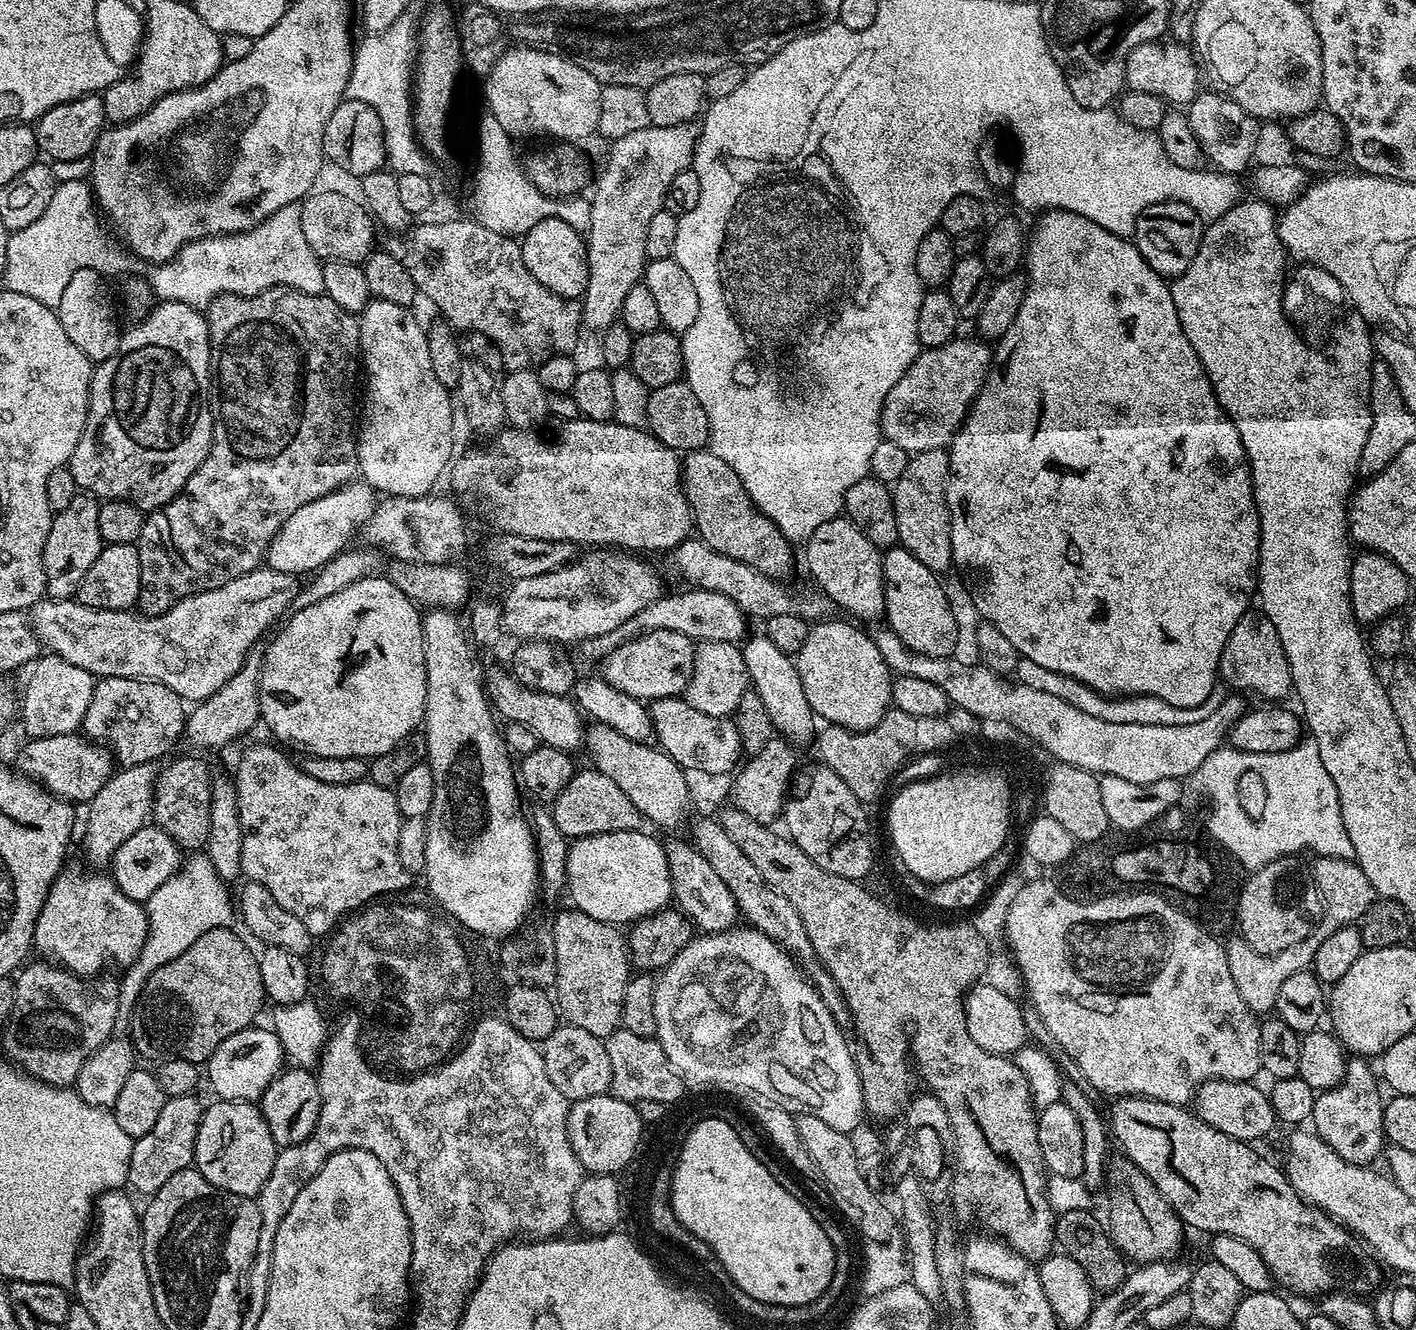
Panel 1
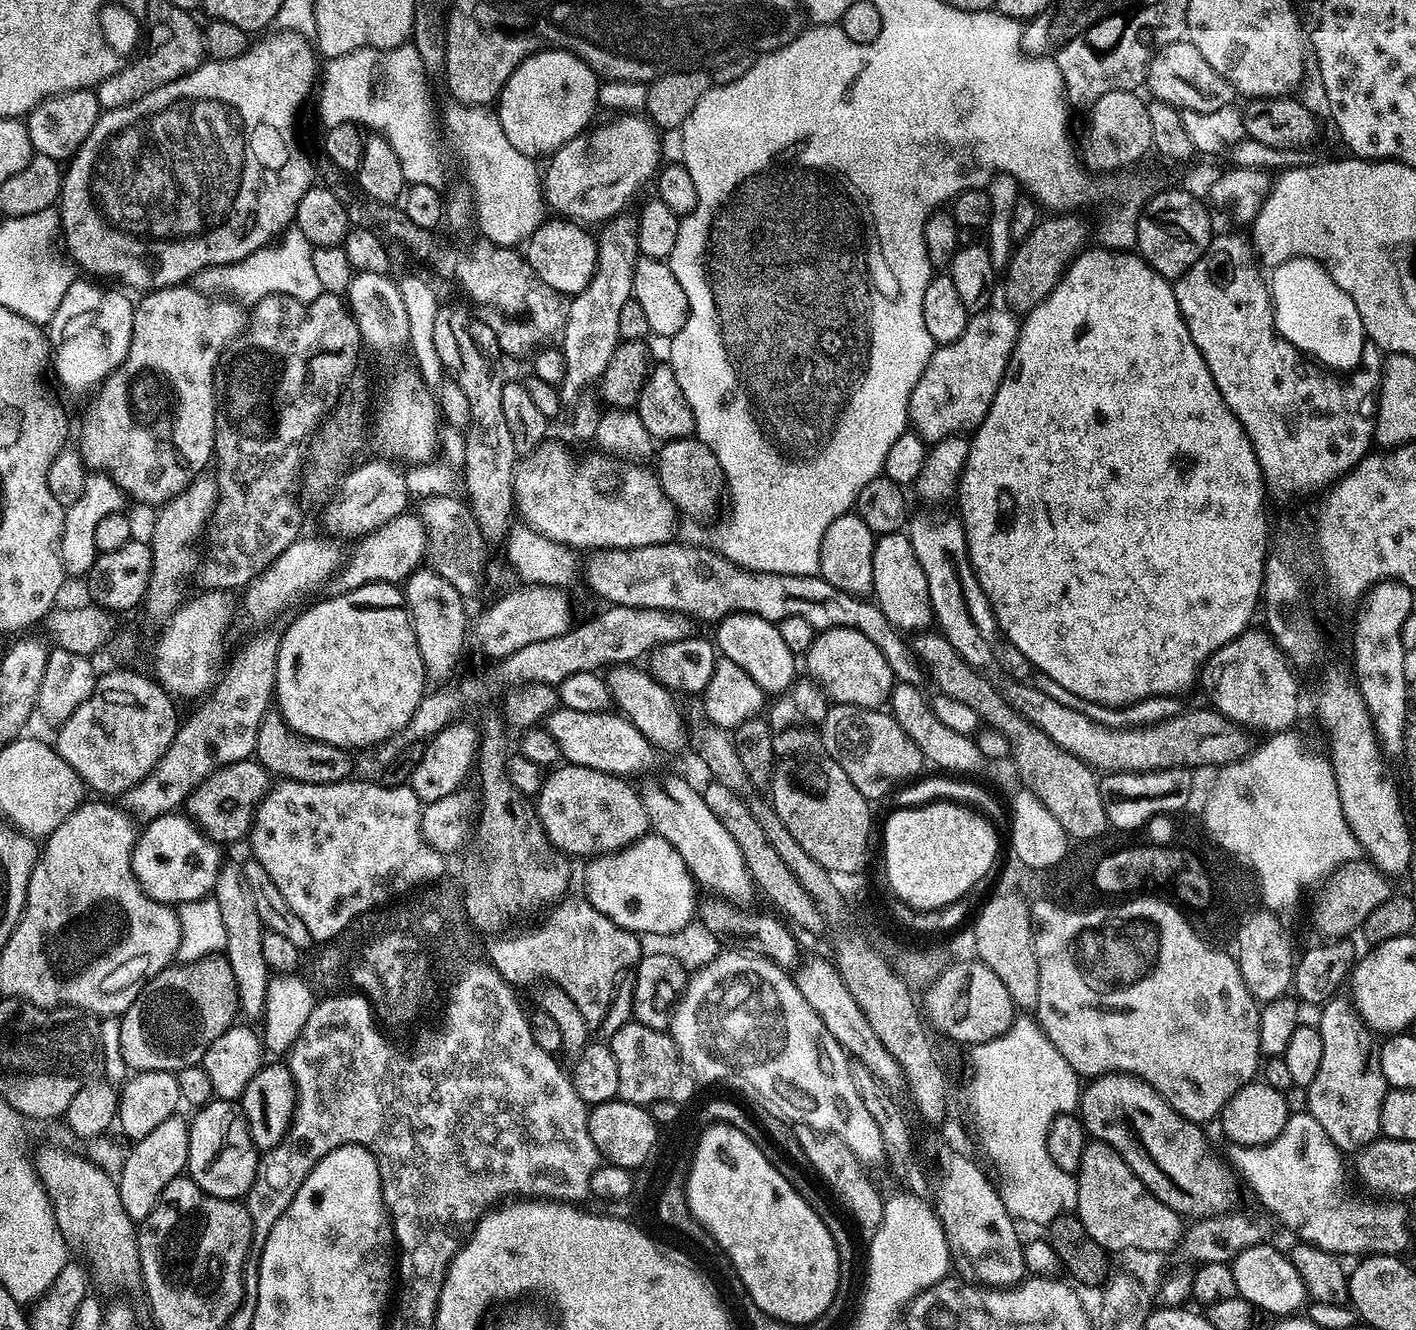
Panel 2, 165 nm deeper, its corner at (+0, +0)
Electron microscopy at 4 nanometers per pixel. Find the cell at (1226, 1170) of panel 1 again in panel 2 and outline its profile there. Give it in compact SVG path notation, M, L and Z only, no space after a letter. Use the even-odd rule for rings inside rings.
M1107 1072L1104 1076L1089 1079L1080 1093L1078 1115L1089 1137L1113 1147L1137 1178L1166 1206L1178 1213L1190 1214L1192 1218L1203 1218L1229 1207L1228 1188L1220 1177L1220 1168L1215 1158L1204 1149L1205 1129L1175 1112L1145 1080L1127 1072Z

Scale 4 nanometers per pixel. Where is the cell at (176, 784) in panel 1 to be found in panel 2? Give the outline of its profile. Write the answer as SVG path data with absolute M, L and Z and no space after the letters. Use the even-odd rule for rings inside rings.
M255 759L225 764L192 791L186 801L186 812L212 840L225 842L240 840L243 836L245 839L252 831L256 809L263 803L269 789L270 774Z

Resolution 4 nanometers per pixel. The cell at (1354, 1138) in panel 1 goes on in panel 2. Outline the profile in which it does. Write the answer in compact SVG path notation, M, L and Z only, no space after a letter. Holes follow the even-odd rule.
M1333 998L1319 1009L1318 1029L1322 1040L1322 1060L1314 1080L1307 1086L1307 1112L1318 1122L1318 1126L1322 1126L1322 1130L1326 1130L1326 1134L1330 1134L1330 1142L1334 1142L1341 1153L1355 1154L1381 1135L1382 1102L1390 1089L1382 1074L1377 1037L1361 1018L1355 1003L1348 998L1340 999Z

